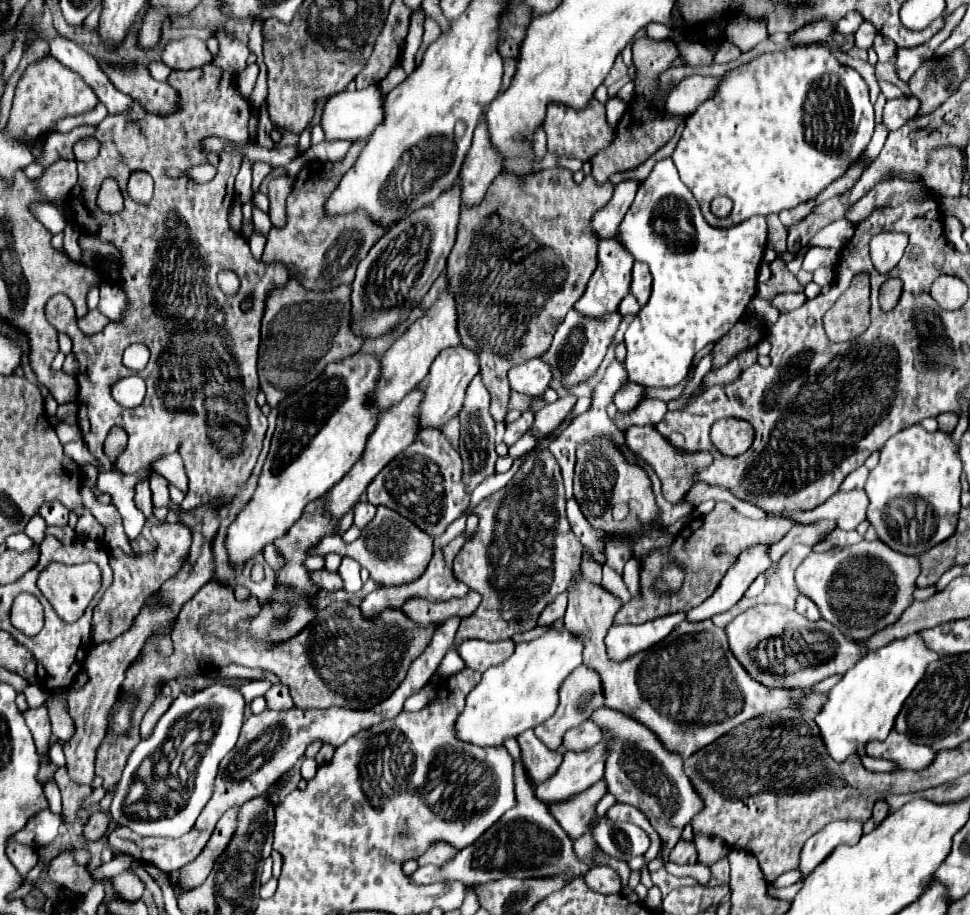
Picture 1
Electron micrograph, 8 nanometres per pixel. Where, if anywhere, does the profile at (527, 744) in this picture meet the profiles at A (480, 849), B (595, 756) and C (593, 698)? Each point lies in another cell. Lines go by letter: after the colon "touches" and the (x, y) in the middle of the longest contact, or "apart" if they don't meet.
A: touches (526, 777)
B: touches (551, 774)
C: touches (541, 741)

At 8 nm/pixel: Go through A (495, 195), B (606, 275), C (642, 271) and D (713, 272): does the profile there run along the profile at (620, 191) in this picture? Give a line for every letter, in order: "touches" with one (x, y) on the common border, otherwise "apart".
A: touches (595, 212)
B: touches (606, 238)
C: apart
D: touches (628, 209)

